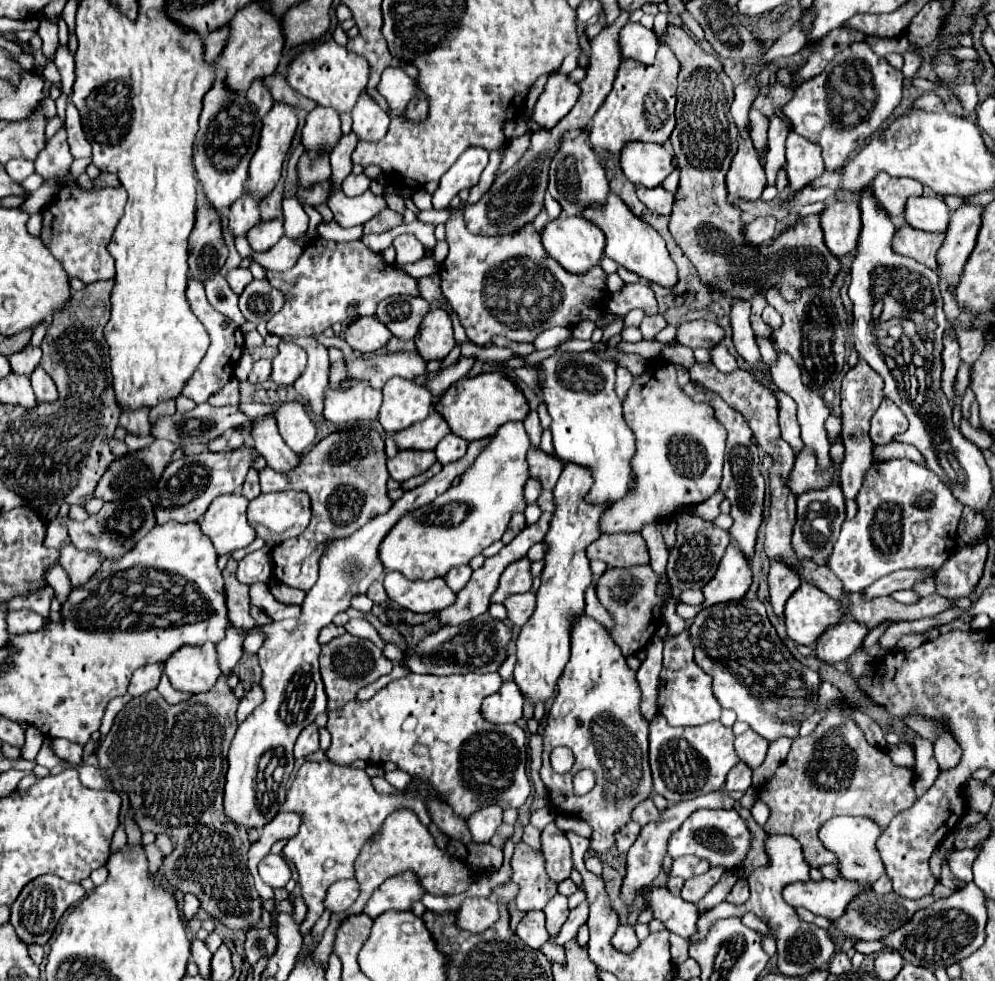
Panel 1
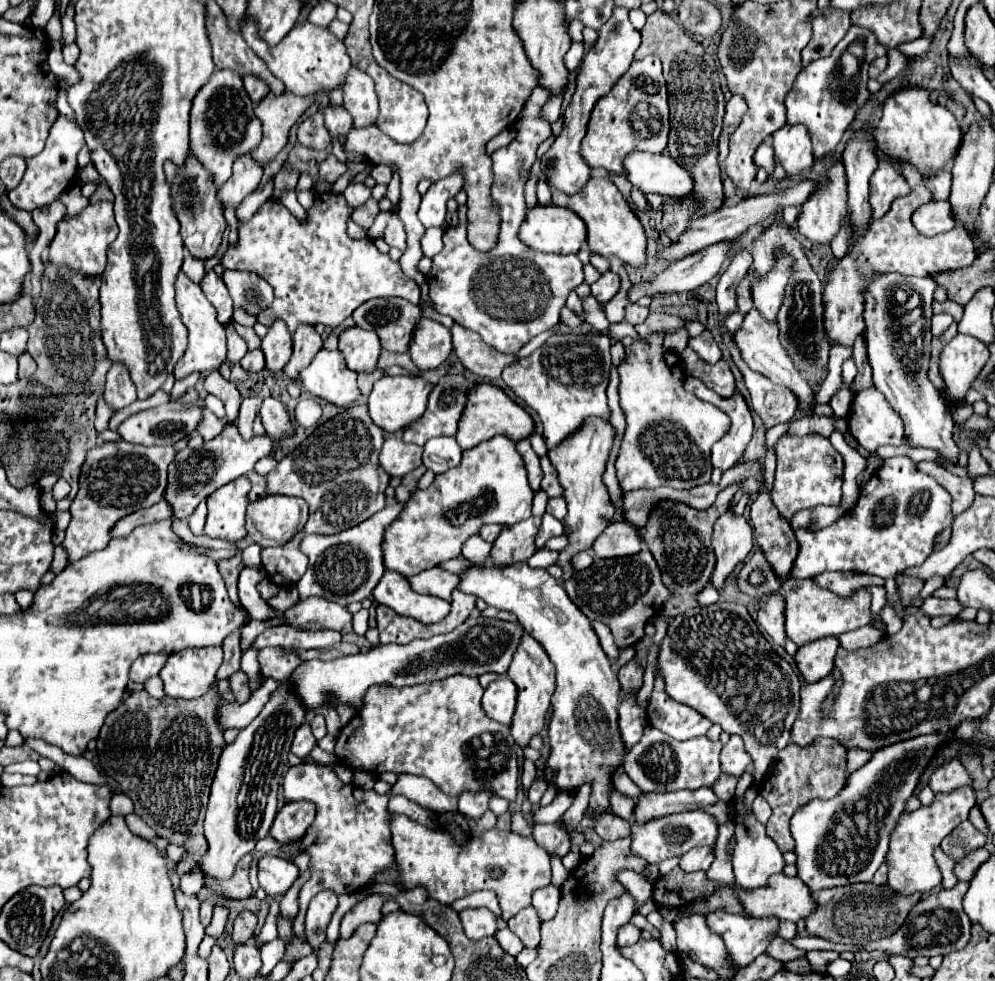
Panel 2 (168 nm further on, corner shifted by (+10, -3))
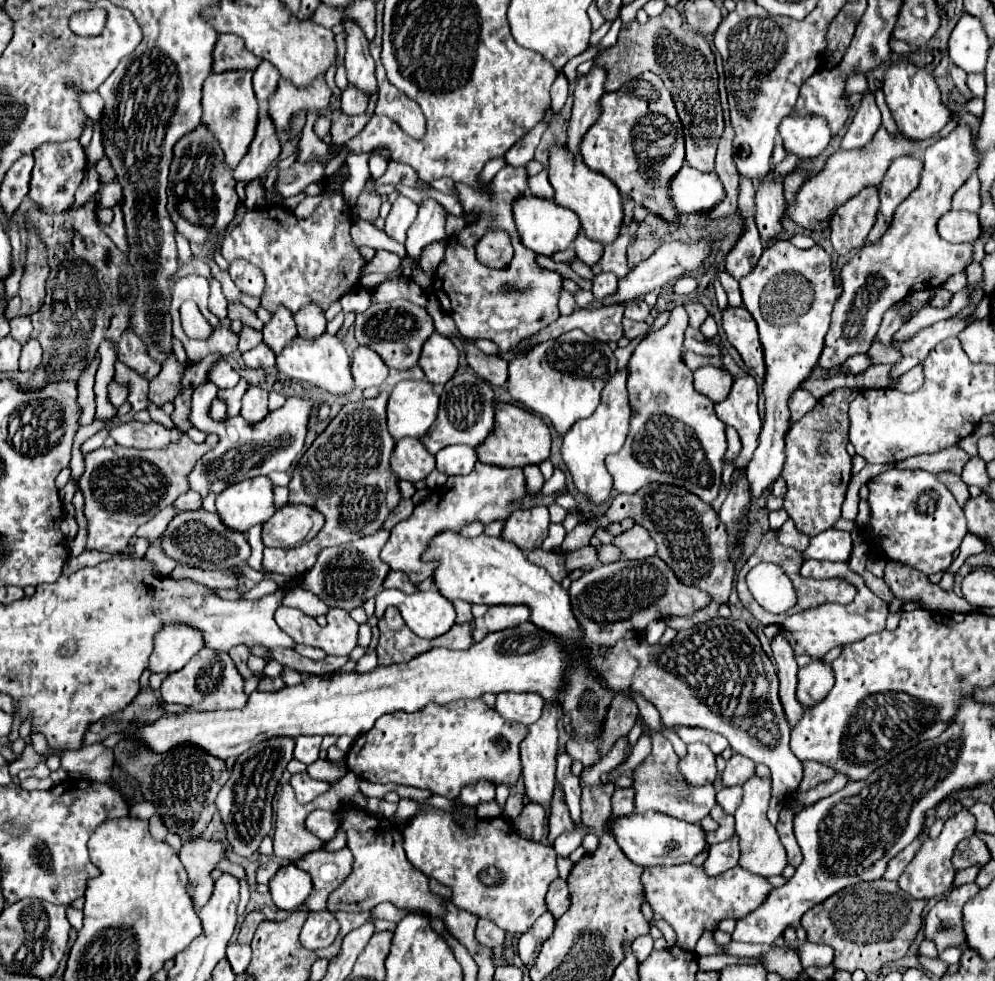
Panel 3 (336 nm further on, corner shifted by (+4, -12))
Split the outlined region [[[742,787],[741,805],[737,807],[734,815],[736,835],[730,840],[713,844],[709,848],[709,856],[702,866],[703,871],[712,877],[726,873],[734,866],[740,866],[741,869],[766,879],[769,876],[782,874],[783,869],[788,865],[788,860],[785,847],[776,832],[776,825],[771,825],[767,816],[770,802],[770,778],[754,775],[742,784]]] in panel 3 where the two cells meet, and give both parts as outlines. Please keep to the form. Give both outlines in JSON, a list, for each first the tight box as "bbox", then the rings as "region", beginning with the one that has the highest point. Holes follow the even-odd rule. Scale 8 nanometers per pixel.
[{"bbox":[734,775,788,879],"region":[[[754,775],[742,784],[742,787],[741,805],[737,807],[734,815],[736,835],[740,844],[738,866],[766,879],[769,876],[782,874],[783,869],[788,865],[788,860],[785,847],[776,832],[776,825],[771,825],[767,816],[770,802],[770,778]]]},{"bbox":[702,835,740,877],"region":[[[737,835],[730,840],[713,844],[708,852],[709,856],[702,867],[705,874],[711,877],[724,874],[734,866],[738,866],[740,844]]]}]

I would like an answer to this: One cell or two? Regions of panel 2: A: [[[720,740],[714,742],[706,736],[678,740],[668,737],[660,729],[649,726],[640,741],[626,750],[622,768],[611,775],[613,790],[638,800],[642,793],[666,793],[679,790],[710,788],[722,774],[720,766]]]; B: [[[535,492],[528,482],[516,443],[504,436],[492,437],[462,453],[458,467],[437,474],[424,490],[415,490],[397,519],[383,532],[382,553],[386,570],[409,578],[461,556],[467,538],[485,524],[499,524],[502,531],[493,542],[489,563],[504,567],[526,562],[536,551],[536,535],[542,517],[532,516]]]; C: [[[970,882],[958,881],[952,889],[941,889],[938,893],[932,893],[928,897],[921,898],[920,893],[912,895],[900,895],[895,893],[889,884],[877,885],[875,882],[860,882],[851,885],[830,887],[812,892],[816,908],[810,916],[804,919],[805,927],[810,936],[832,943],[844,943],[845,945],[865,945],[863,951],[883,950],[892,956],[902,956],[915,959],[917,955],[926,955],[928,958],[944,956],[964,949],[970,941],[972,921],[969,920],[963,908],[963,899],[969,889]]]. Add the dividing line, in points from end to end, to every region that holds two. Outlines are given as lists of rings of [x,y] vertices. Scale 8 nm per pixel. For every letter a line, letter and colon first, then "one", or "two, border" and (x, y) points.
A: two, border (622, 768), (630, 780), (642, 792)
B: two, border (531, 516), (512, 524), (503, 523), (501, 525)
C: two, border (921, 899), (910, 909), (895, 932), (886, 937), (868, 942)

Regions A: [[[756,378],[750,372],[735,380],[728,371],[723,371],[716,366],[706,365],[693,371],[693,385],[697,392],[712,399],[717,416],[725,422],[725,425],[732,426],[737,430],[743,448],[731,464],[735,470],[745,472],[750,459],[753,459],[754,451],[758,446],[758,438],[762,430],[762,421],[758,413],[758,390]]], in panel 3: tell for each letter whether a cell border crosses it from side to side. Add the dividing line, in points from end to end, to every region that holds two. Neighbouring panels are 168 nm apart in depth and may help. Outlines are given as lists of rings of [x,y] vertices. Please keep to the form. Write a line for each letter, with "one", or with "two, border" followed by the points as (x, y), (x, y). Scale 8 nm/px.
A: two, border (734, 379), (727, 394), (714, 403)

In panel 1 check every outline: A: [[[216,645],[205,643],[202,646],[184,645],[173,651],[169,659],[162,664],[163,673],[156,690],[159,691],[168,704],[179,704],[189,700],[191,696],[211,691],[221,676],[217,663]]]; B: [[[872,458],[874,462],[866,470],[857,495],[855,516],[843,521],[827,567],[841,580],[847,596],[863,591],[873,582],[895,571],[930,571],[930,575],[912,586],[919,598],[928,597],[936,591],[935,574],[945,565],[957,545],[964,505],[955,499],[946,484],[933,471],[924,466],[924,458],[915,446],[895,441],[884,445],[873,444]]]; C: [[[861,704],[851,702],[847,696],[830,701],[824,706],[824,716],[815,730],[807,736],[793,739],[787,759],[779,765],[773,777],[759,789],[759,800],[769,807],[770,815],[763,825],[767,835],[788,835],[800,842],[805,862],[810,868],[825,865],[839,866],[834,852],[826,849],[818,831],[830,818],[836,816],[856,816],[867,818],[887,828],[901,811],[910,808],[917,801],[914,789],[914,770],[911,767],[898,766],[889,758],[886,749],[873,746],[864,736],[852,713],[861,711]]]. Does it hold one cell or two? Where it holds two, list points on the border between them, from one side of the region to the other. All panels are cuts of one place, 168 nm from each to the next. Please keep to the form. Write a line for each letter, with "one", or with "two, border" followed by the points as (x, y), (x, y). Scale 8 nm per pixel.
A: two, border (163, 671), (174, 687), (193, 694)
B: two, border (874, 461), (893, 457), (908, 457), (923, 465)
C: one

